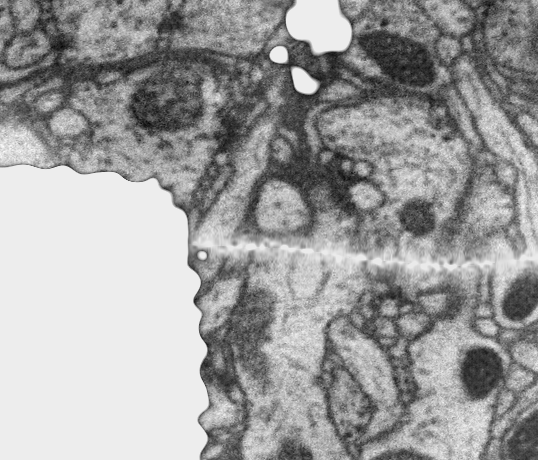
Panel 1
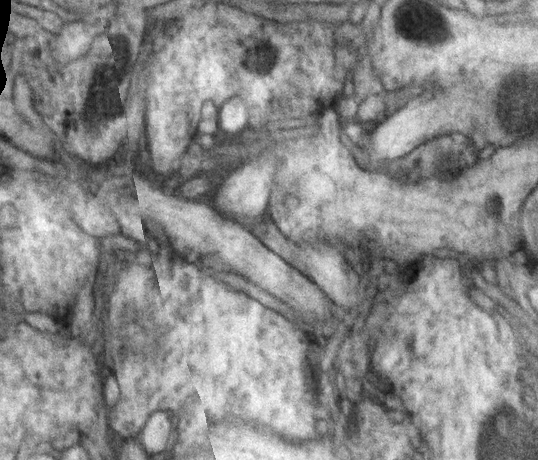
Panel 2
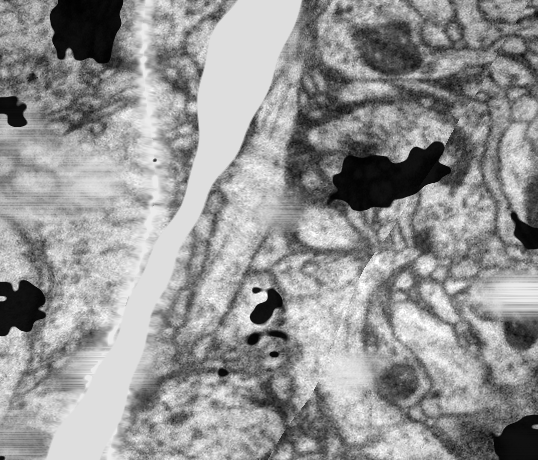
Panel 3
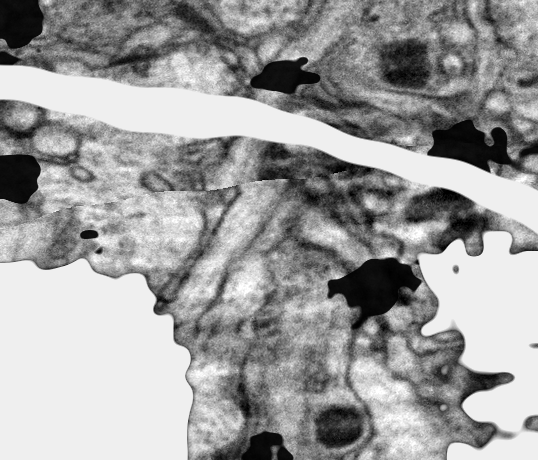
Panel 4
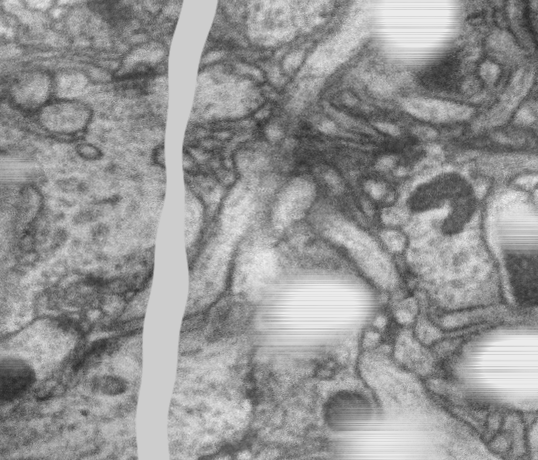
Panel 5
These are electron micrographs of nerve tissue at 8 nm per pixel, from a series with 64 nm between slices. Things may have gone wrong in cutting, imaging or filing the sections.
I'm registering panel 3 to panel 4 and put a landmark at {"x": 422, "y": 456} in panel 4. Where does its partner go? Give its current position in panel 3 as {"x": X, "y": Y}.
{"x": 482, "y": 398}

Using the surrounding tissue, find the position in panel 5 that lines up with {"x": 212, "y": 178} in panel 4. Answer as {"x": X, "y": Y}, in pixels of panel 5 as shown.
{"x": 243, "y": 156}

